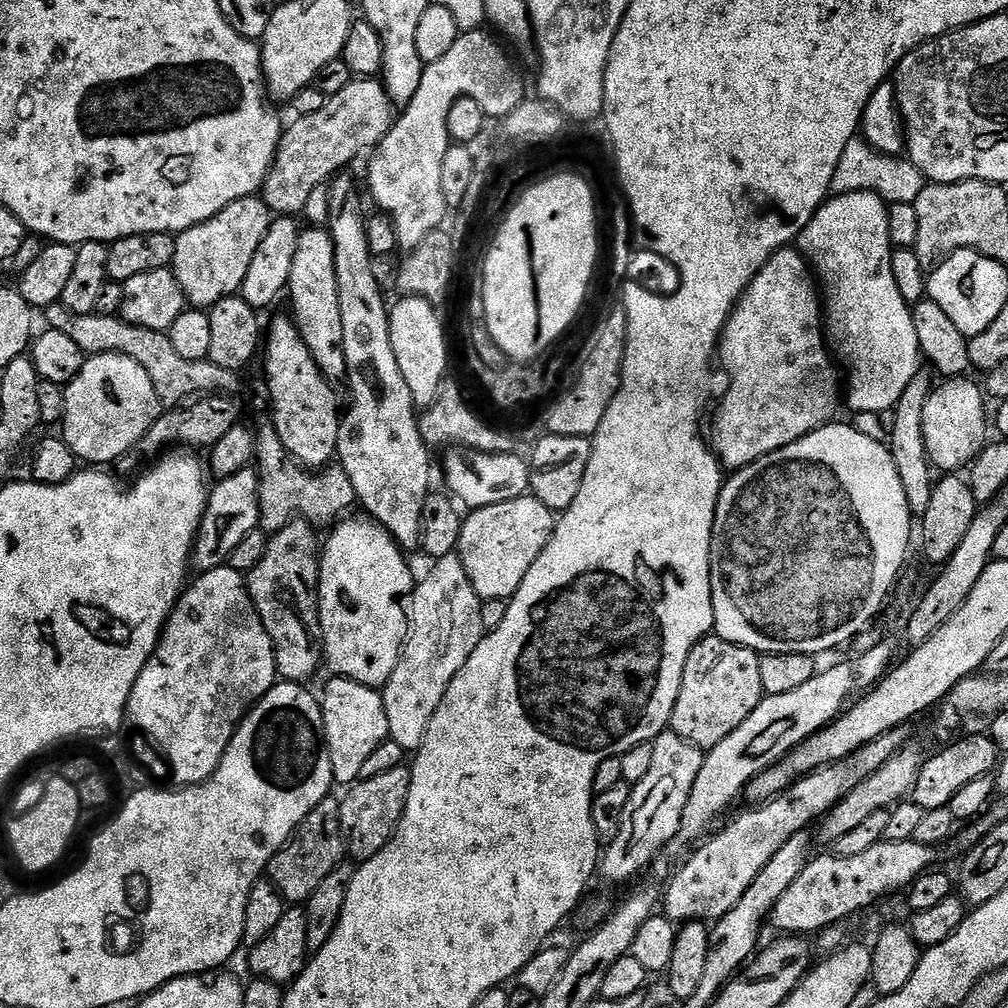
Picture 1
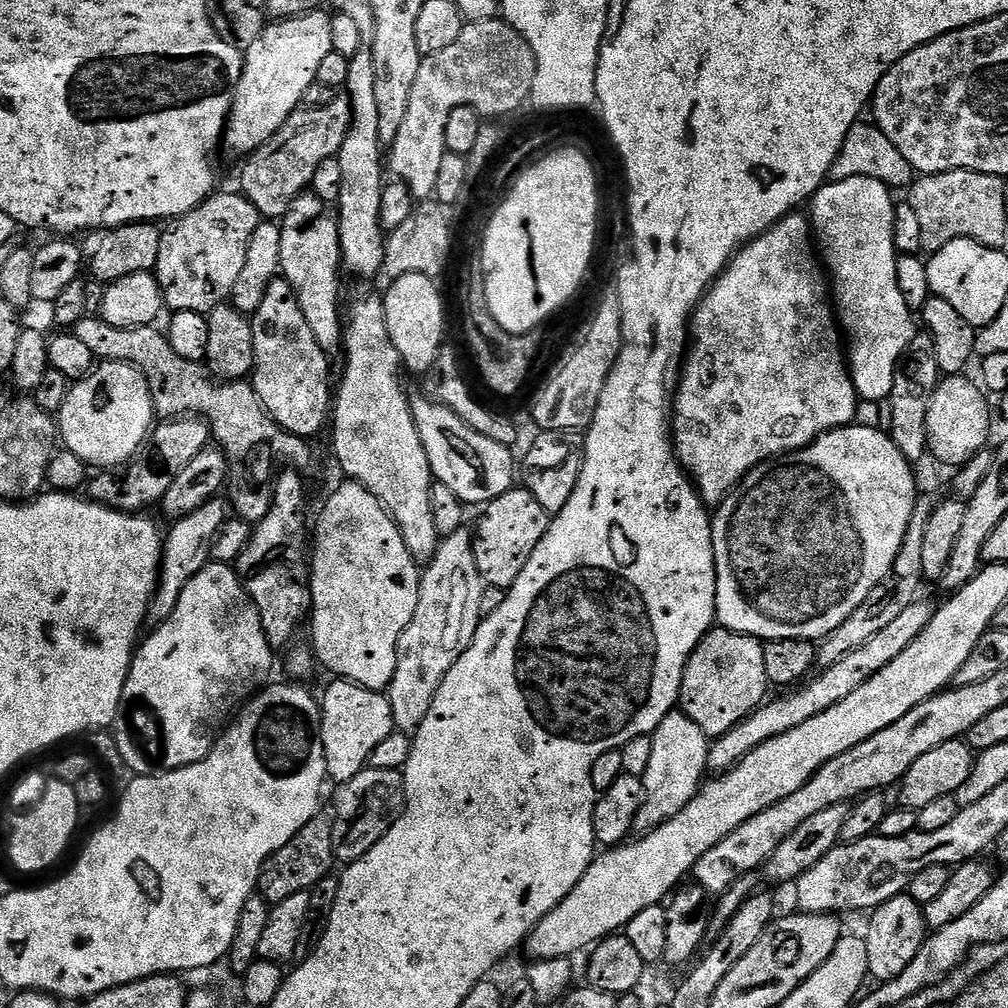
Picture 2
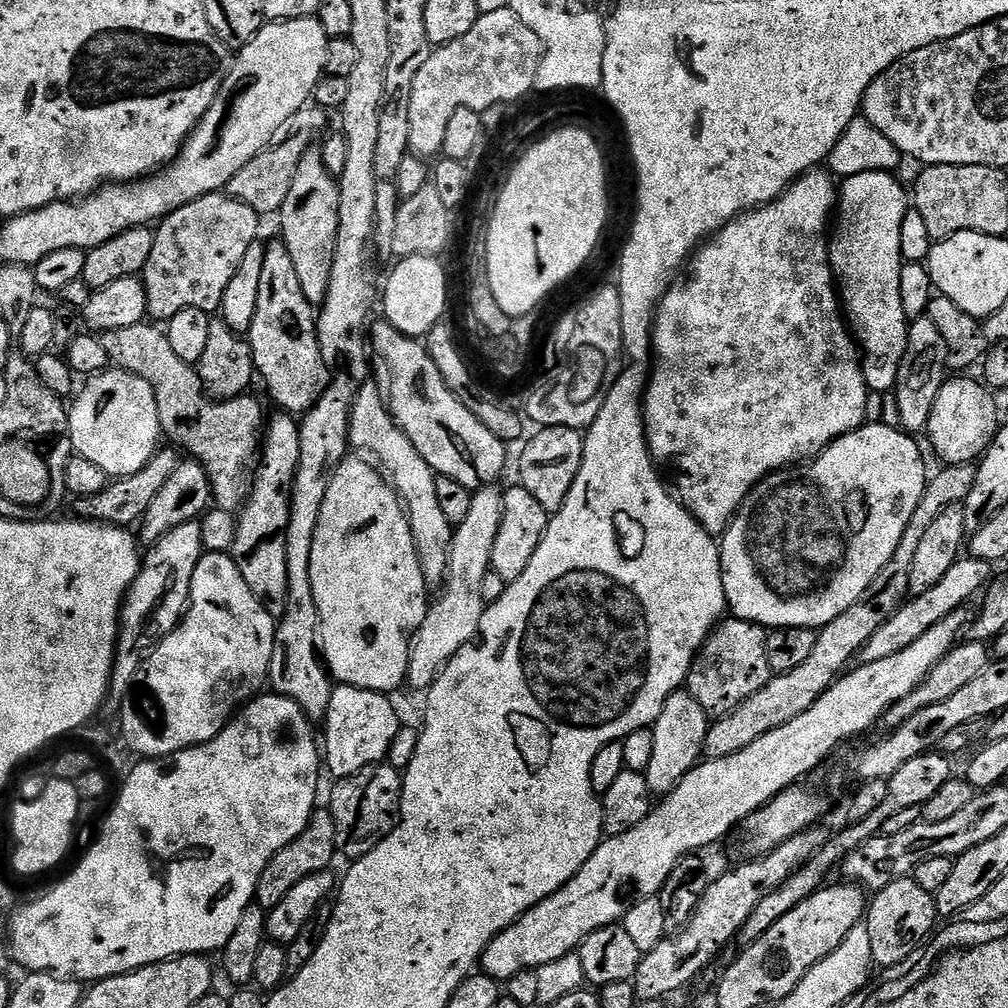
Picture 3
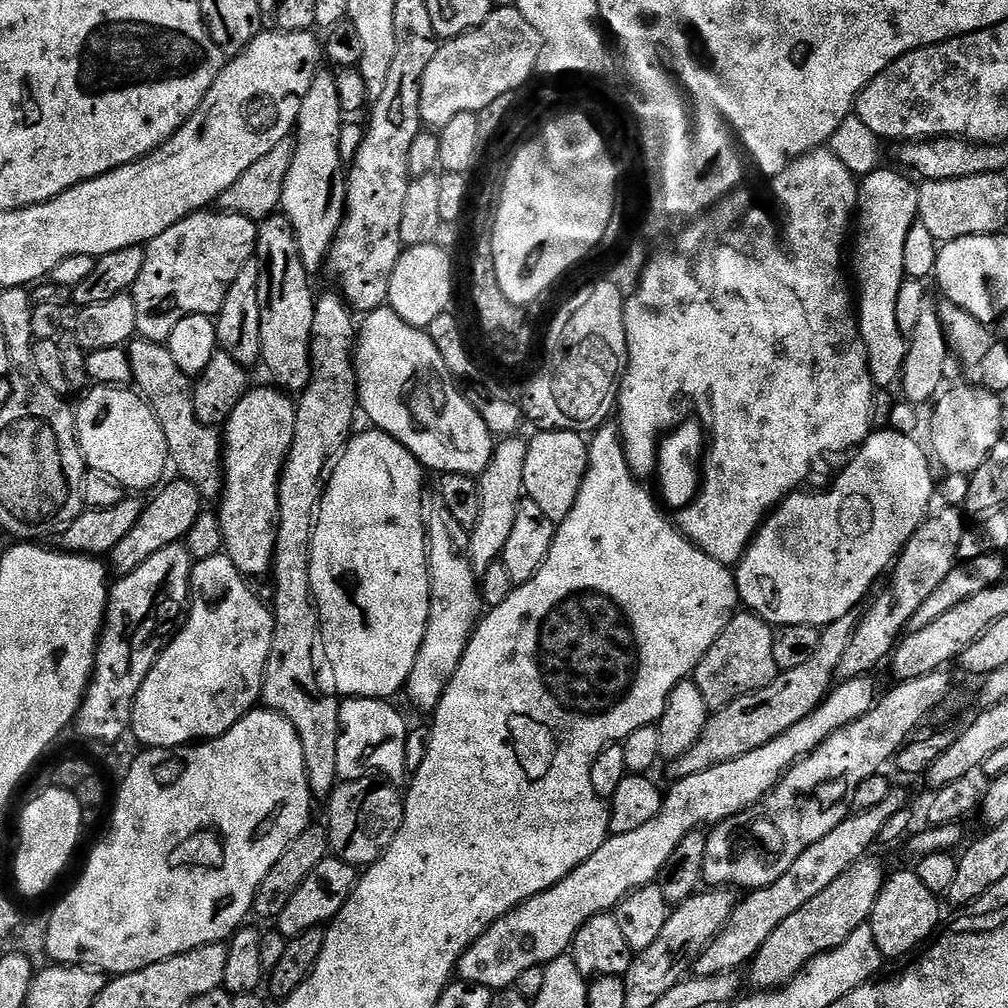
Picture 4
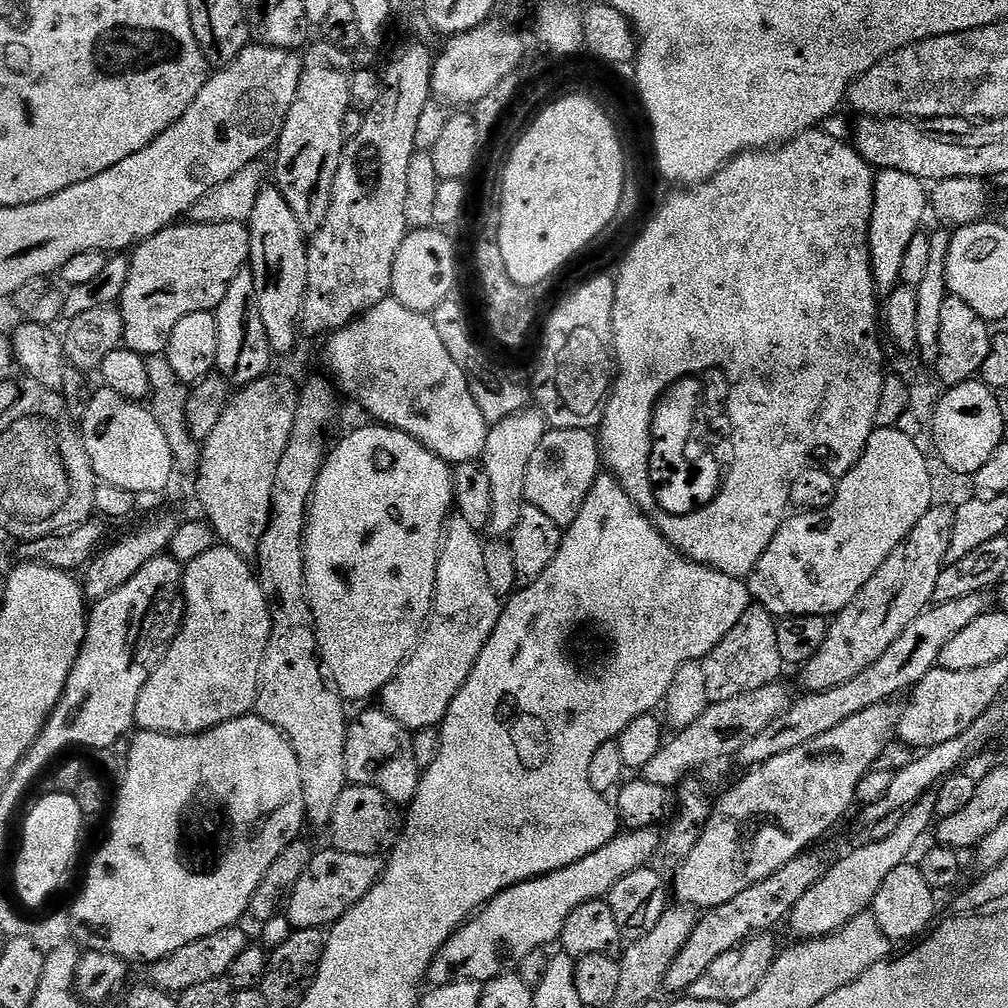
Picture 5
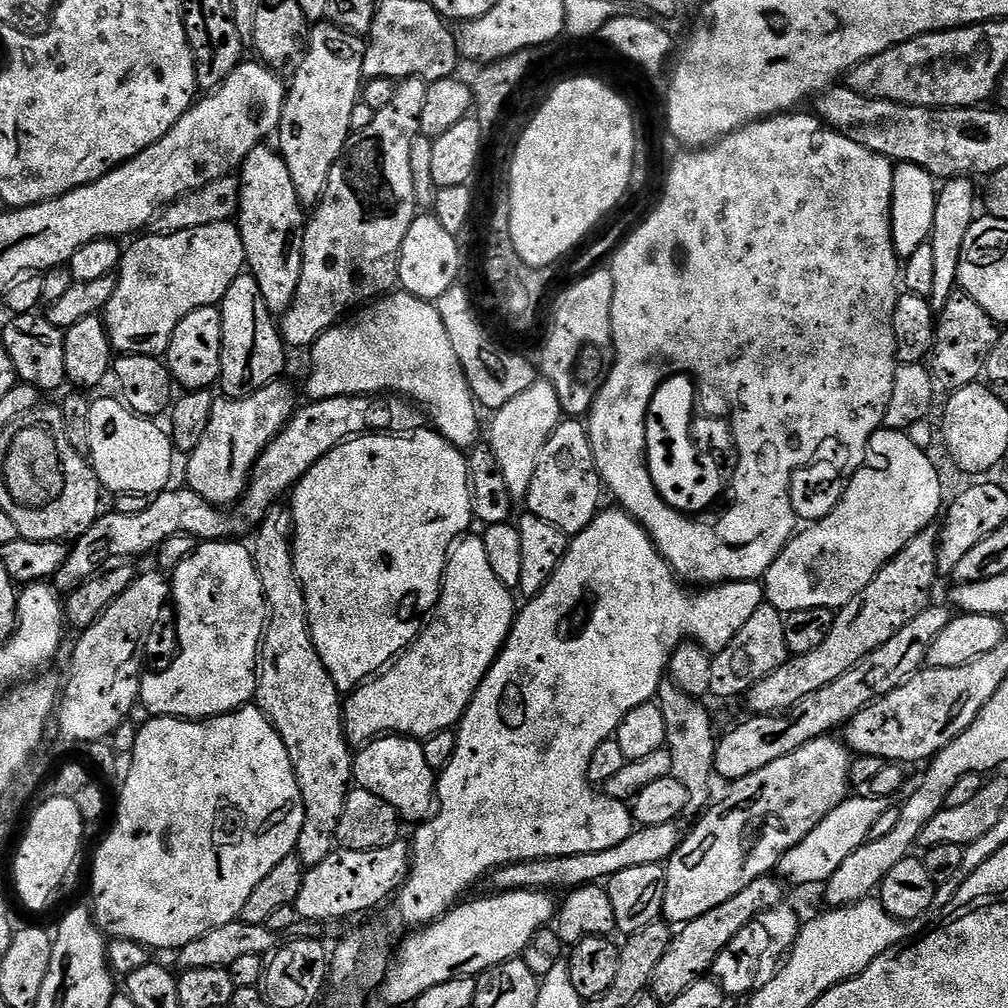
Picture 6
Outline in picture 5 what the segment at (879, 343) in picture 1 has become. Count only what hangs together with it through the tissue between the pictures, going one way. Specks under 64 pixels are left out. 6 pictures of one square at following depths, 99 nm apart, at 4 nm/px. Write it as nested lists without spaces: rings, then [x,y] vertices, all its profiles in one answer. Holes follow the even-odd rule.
[[[880,170],[875,173],[875,178],[869,244],[877,289],[887,294],[901,283],[902,258],[906,258],[906,250],[909,249],[914,234],[921,231],[923,224],[920,223],[924,220],[924,211],[927,213],[930,208],[930,196],[921,180],[910,174],[902,174],[902,170]]]

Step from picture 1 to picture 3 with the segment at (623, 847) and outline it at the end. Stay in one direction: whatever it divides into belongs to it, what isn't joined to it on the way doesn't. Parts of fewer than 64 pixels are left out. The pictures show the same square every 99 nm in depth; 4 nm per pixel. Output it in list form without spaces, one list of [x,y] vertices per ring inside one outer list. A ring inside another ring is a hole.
[[[686,690],[670,694],[662,714],[658,714],[651,730],[654,734],[654,755],[650,758],[647,770],[648,785],[653,794],[667,794],[676,789],[686,778],[688,771],[701,763],[704,755],[704,743],[708,737],[710,717],[704,713],[702,706]]]

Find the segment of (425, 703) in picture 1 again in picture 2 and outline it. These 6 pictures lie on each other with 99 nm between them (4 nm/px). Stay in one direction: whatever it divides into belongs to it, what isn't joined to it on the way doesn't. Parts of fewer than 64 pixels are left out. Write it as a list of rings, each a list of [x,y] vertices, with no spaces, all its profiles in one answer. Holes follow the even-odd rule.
[[[467,527],[441,539],[434,558],[423,569],[418,590],[418,610],[410,626],[400,635],[396,647],[396,669],[386,695],[396,728],[414,734],[430,710],[438,686],[446,678],[450,666],[462,658],[472,644],[480,621],[482,590],[486,587],[474,558],[474,536]]]

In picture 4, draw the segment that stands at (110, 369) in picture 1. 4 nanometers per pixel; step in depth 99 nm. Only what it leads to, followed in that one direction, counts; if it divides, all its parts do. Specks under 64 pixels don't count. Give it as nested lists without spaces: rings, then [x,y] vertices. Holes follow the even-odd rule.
[[[124,386],[89,387],[83,393],[85,396],[80,408],[78,404],[75,409],[76,439],[80,442],[80,453],[88,468],[118,478],[126,490],[155,489],[165,479],[164,467],[167,469],[170,464],[166,438],[148,401],[135,391],[128,391],[132,390]]]

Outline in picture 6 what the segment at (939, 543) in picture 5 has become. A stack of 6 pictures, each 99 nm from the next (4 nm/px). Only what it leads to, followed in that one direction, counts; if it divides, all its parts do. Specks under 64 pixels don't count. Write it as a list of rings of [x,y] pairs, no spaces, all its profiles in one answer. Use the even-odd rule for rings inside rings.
[[[933,526],[922,530],[891,562],[872,579],[870,586],[836,612],[836,621],[826,634],[826,642],[818,646],[818,650],[810,650],[810,654],[792,656],[774,674],[766,674],[762,682],[754,682],[750,690],[744,693],[742,703],[754,716],[777,716],[779,712],[788,712],[806,694],[814,694],[814,690],[822,690],[822,686],[830,686],[846,670],[858,666],[866,654],[874,654],[878,646],[886,646],[902,626],[914,622],[922,610],[933,603],[932,587],[936,584],[938,569],[936,566],[936,549],[940,547],[940,528]]]

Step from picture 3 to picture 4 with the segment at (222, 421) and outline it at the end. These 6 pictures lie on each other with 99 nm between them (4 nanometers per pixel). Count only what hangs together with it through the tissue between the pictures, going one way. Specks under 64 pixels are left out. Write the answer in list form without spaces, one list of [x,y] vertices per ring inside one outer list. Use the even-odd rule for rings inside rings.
[[[136,338],[127,345],[126,351],[135,387],[152,407],[158,426],[162,426],[171,467],[180,471],[177,472],[179,479],[195,486],[201,501],[219,501],[224,494],[224,445],[221,433],[216,428],[198,422],[194,414],[193,381],[182,370],[178,370],[178,362],[174,362],[164,344]]]

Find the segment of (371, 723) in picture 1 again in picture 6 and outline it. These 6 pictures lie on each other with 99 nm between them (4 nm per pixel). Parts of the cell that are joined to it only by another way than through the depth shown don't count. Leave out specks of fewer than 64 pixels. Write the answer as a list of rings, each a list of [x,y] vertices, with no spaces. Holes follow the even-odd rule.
[[[385,734],[363,745],[355,753],[352,778],[355,787],[370,790],[370,794],[378,794],[382,802],[390,802],[401,821],[423,822],[433,811],[438,776],[430,766],[426,766],[424,745],[419,739]]]

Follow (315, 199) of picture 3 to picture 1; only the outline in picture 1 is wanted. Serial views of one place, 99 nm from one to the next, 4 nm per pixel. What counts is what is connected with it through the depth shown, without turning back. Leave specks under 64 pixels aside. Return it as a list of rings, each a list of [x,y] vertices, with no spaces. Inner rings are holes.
[[[308,226],[301,231],[286,296],[287,299],[292,299],[291,319],[296,321],[302,342],[306,342],[326,382],[333,386],[347,385],[348,363],[342,342],[342,310],[338,306],[338,274],[334,270],[331,231],[320,226]]]

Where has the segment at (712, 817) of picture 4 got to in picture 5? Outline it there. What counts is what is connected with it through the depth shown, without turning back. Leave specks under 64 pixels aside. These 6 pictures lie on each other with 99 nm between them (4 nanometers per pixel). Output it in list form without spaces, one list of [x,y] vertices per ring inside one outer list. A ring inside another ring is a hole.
[[[650,828],[624,830],[606,846],[594,850],[586,858],[582,858],[562,870],[548,872],[545,876],[533,876],[531,880],[526,880],[523,884],[516,884],[505,892],[498,893],[444,943],[442,950],[428,968],[427,983],[435,986],[459,980],[487,982],[500,976],[509,966],[519,965],[520,960],[526,958],[526,954],[539,948],[547,949],[548,944],[555,945],[562,934],[562,926],[566,926],[566,918],[570,918],[570,914],[574,914],[574,910],[578,910],[578,906],[582,906],[586,902],[605,899],[608,891],[622,878],[626,878],[626,874],[645,867],[651,861],[648,859],[660,852],[661,839],[661,833]]]

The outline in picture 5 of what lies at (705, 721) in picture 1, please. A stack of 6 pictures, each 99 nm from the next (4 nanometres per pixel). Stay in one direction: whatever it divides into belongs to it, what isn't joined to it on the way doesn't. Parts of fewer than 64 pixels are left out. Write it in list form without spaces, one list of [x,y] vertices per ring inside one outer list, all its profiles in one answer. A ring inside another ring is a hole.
[[[749,603],[746,614],[738,618],[738,626],[710,650],[702,663],[706,670],[706,694],[709,704],[730,702],[730,698],[738,698],[742,694],[750,694],[750,690],[762,690],[762,686],[770,686],[781,679],[786,671],[782,654],[778,652],[777,617],[766,611],[761,604]]]

